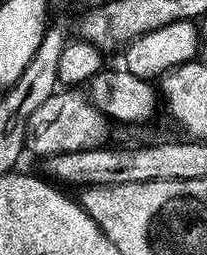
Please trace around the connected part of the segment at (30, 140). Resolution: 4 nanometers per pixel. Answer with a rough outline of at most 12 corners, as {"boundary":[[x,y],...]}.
{"boundary":[[78,89],[32,113],[26,145],[38,157],[107,142],[107,116]]}

